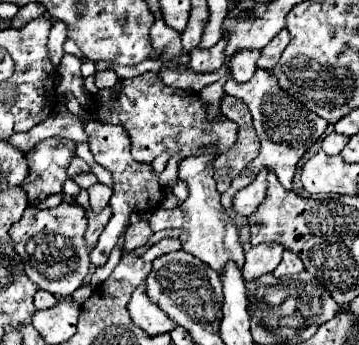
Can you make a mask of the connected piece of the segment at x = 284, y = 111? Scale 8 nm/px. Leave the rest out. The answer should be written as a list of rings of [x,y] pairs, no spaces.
[[[257,68],[257,72],[253,74],[253,78],[245,84],[237,84],[233,78],[225,82],[225,92],[231,96],[237,96],[241,100],[245,100],[247,108],[251,110],[253,116],[253,126],[257,130],[257,136],[261,140],[261,152],[259,156],[231,182],[229,190],[225,194],[221,194],[221,204],[227,212],[231,212],[233,208],[233,196],[237,190],[249,186],[257,172],[261,168],[273,170],[279,178],[283,178],[283,188],[291,190],[291,182],[293,182],[293,174],[295,174],[295,166],[299,162],[299,158],[313,146],[313,142],[325,132],[327,128],[327,120],[315,116],[313,112],[309,112],[303,104],[299,104],[295,98],[291,98],[287,92],[283,92],[283,88],[279,88],[279,82],[275,80],[275,74],[263,68]]]

